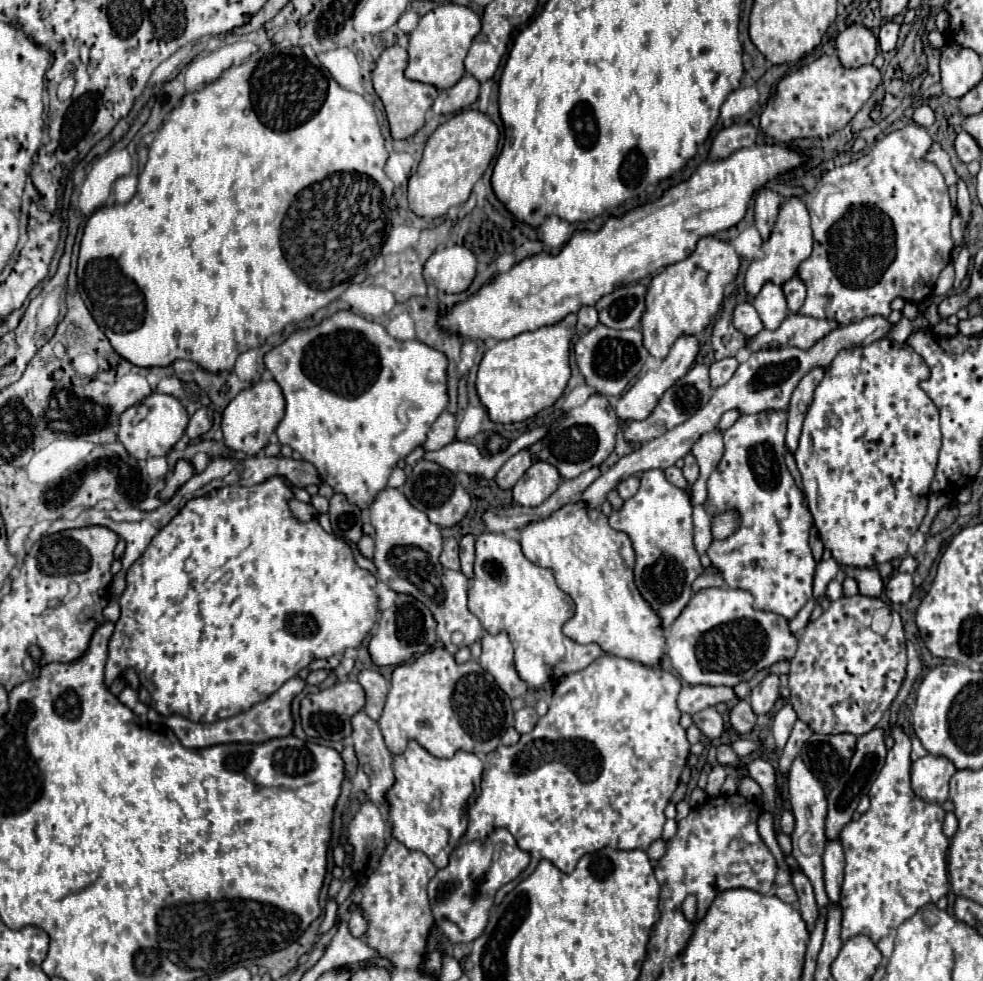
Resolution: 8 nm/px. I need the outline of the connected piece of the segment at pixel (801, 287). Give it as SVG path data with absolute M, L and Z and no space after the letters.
M799 275L791 277L791 279L783 285L783 293L785 293L785 297L787 297L789 311L793 311L793 313L799 311L799 307L801 307L803 301L805 301L805 291L807 291L807 289L805 289L805 283L801 281Z

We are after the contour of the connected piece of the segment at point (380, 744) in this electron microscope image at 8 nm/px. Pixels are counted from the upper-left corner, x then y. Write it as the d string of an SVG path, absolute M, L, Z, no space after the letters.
M365 711L353 715L353 741L355 741L355 755L359 759L361 769L369 777L371 785L365 791L367 797L385 807L385 791L393 785L393 769L391 769L391 753L383 741L377 721L373 721Z

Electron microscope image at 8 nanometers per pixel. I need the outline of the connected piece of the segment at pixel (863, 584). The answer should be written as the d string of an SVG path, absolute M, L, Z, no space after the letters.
M839 565L839 569L847 577L853 577L857 581L861 595L867 595L867 597L879 597L881 595L883 581L881 581L877 571L873 571L873 569L857 569L857 567L849 567L849 565Z

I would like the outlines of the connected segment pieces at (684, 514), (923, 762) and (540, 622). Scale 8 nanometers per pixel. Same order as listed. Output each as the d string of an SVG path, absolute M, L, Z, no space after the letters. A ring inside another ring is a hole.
M651 469L641 475L639 491L609 515L609 525L617 531L625 531L633 543L637 555L635 585L641 597L659 615L663 629L667 629L689 603L693 595L691 585L703 571L693 547L691 511L689 493L671 485L661 469Z
M925 755L911 767L911 783L915 795L927 803L943 803L949 795L949 779L955 773L955 765L947 757Z
M485 531L475 539L475 575L469 589L469 611L481 621L487 633L509 633L517 651L517 673L533 689L545 687L551 691L551 683L559 673L583 669L603 655L599 645L579 645L563 635L563 623L573 617L571 597L559 589L551 569L533 565L521 553L521 545L503 533ZM553 667L559 667L559 671L555 673Z

